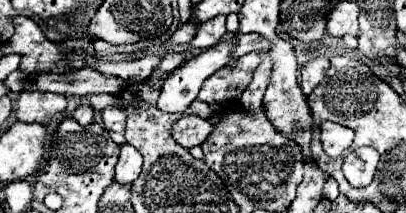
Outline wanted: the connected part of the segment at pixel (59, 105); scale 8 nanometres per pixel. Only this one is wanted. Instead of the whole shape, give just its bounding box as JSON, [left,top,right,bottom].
[17,92,67,124]

